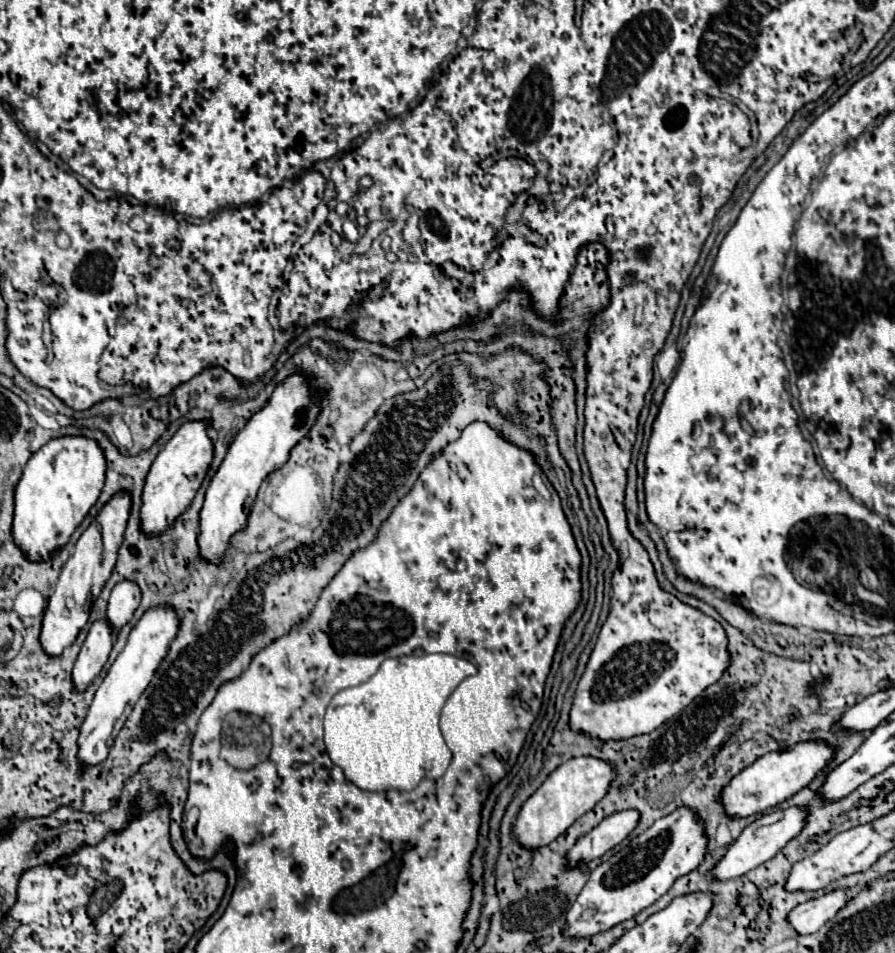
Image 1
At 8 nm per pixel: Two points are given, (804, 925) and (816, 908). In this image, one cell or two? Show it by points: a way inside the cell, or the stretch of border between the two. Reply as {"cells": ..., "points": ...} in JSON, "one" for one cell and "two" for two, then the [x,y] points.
{"cells":"one","points":[[808,915]]}

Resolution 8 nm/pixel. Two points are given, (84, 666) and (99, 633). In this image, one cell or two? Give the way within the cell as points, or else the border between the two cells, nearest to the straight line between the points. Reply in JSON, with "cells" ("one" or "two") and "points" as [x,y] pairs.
{"cells":"one","points":[[97,651]]}

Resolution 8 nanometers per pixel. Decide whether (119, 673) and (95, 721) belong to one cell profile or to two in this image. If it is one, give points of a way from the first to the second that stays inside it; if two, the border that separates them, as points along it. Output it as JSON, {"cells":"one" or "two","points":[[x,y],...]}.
{"cells":"one","points":[[116,698]]}

